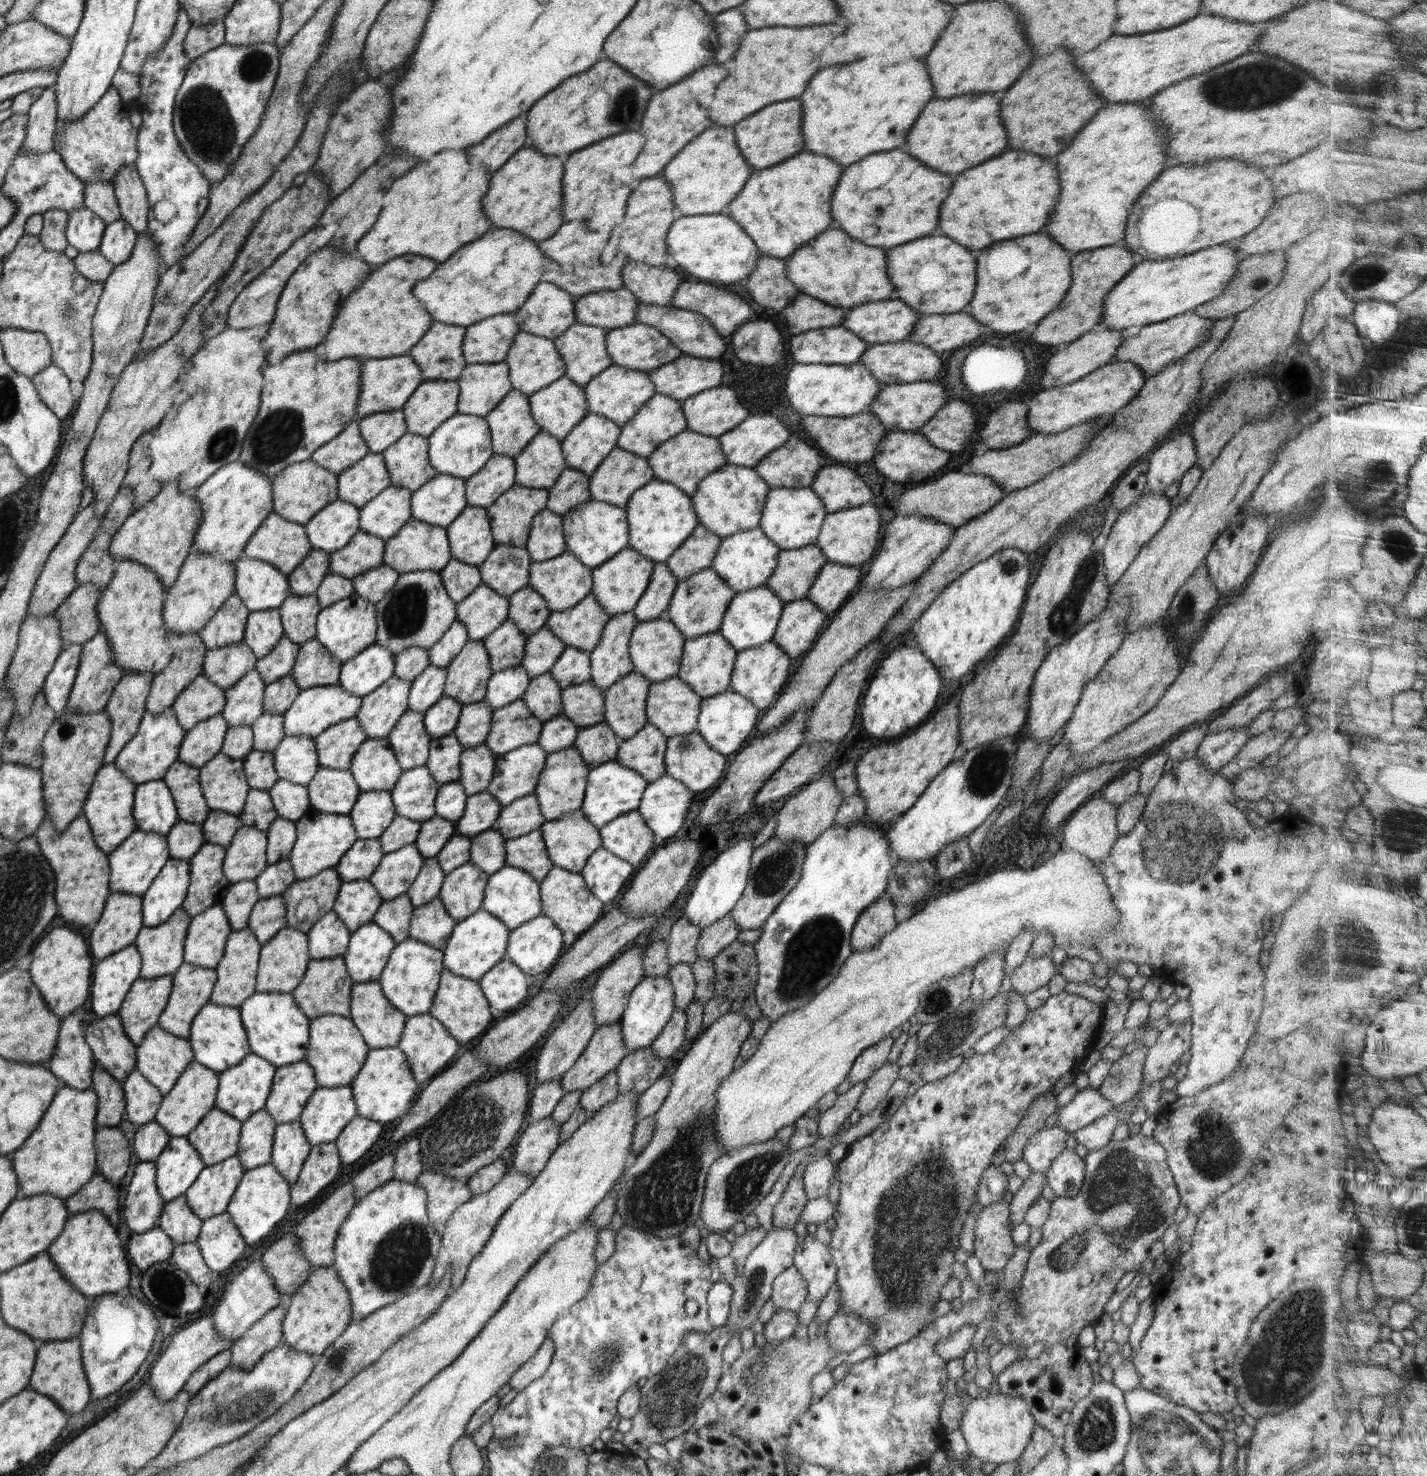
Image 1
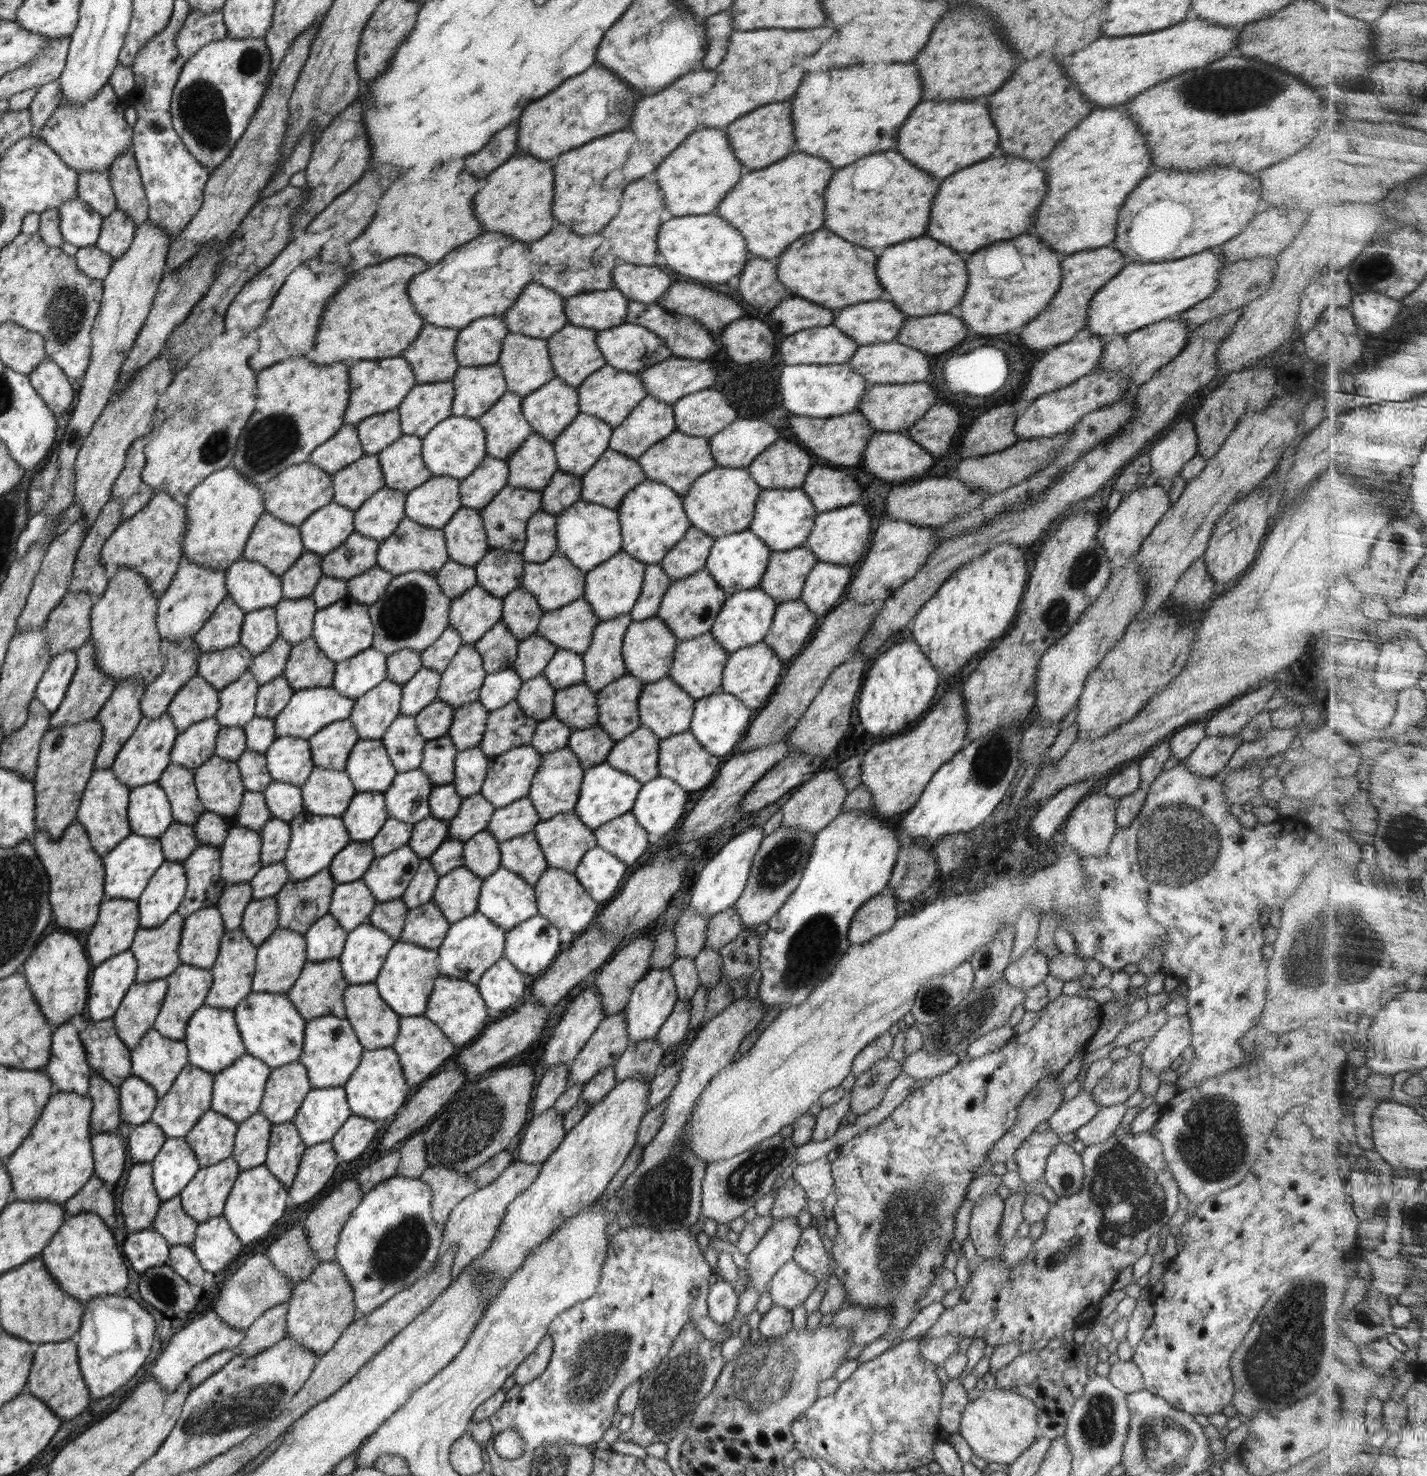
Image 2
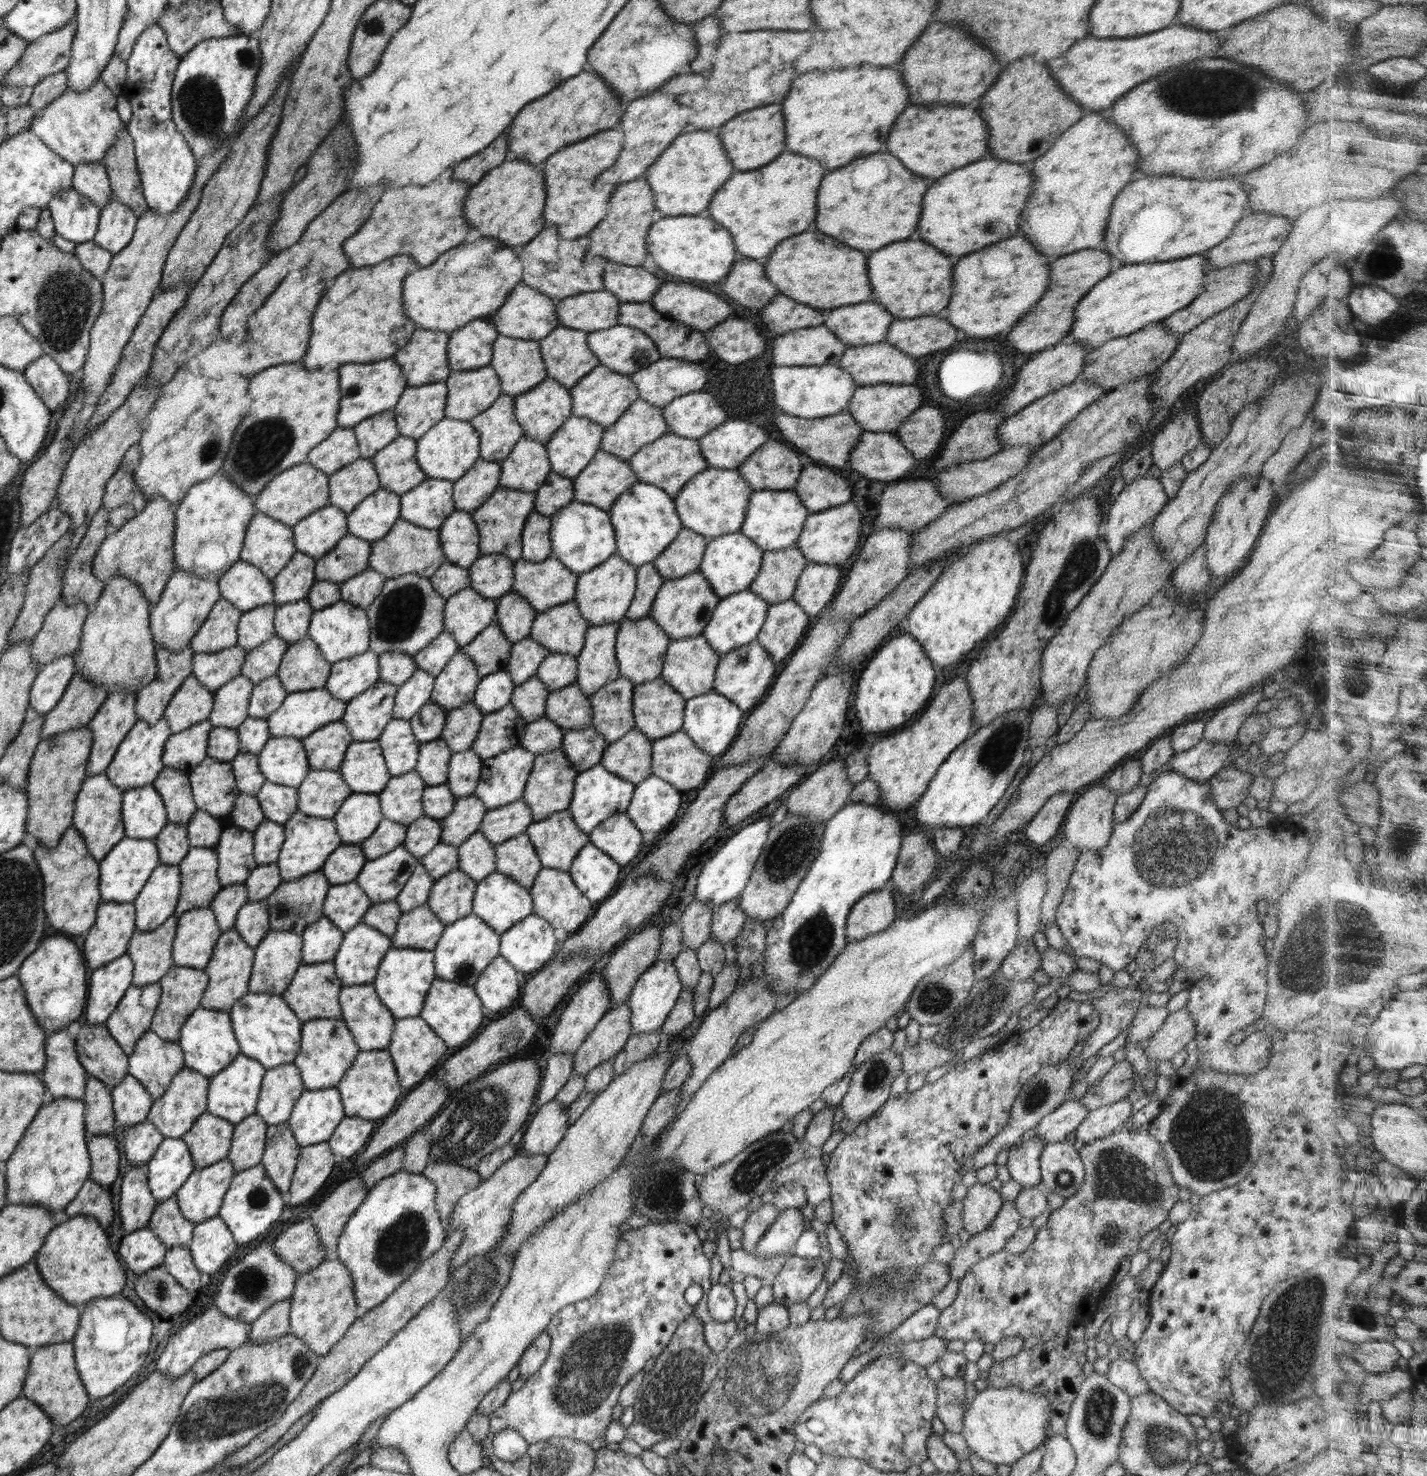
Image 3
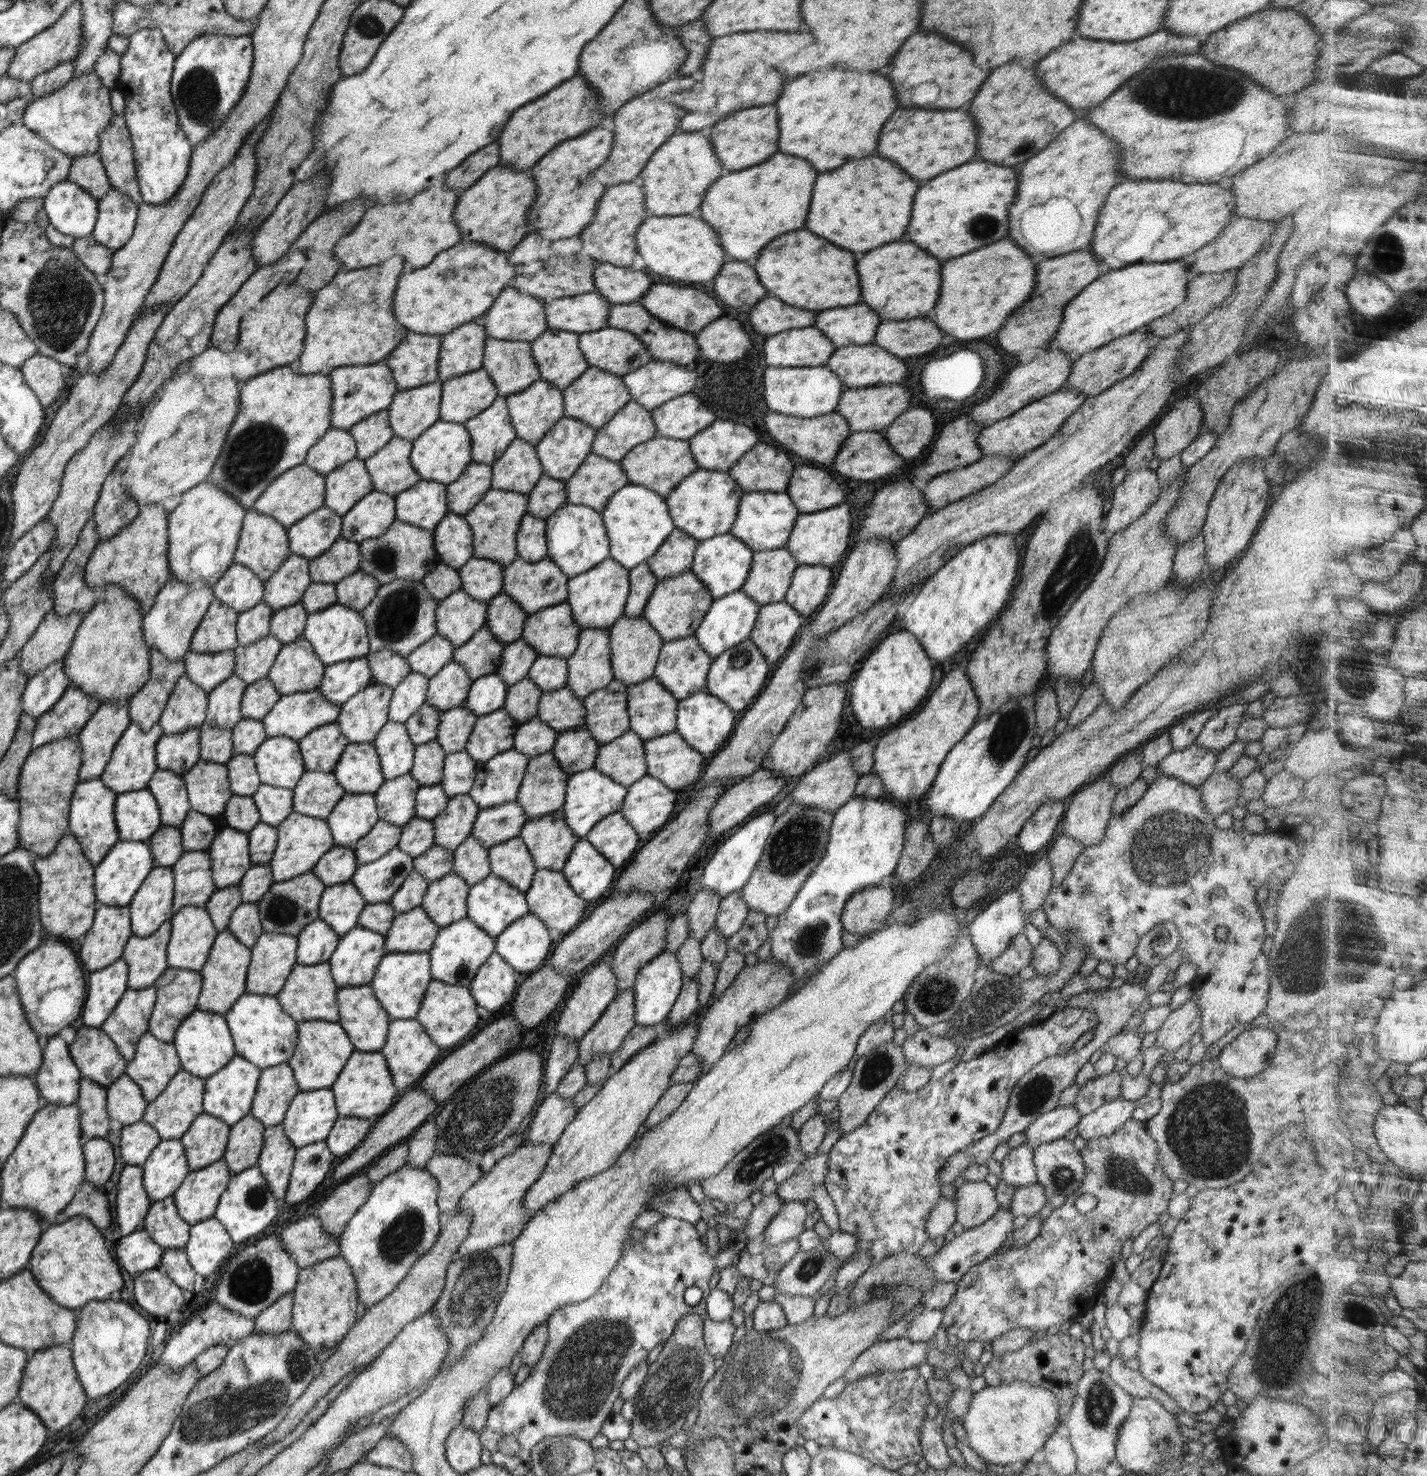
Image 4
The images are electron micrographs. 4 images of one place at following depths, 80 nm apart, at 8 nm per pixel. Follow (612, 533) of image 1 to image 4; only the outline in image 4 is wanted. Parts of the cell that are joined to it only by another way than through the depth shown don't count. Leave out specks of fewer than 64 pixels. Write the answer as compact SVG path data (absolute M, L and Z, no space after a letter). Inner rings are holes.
M568 503L554 512L545 522L547 558L556 563L566 576L578 576L609 558L611 545L602 514L589 507Z

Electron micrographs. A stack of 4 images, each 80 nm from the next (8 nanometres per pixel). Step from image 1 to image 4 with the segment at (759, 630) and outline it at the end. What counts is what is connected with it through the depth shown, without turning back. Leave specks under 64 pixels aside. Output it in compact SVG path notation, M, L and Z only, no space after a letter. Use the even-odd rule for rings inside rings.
M734 591L730 594L714 599L710 605L708 614L704 616L700 628L696 629L695 637L699 645L711 656L716 658L725 650L736 646L743 640L749 638L752 628L758 622L758 614L760 614L761 605L752 600L745 592Z

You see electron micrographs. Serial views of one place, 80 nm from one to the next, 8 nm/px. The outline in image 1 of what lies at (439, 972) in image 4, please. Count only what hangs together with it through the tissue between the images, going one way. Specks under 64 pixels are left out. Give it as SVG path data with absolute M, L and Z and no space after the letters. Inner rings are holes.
M482 908L474 914L457 921L443 950L444 969L479 983L479 980L492 969L492 966L496 966L500 961L507 959L509 932L510 930L501 920Z

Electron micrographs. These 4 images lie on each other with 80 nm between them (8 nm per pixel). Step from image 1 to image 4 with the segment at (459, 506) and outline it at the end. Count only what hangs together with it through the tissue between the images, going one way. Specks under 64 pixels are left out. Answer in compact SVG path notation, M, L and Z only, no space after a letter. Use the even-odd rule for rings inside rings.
M421 480L396 495L396 520L433 531L449 513L446 494L448 486Z

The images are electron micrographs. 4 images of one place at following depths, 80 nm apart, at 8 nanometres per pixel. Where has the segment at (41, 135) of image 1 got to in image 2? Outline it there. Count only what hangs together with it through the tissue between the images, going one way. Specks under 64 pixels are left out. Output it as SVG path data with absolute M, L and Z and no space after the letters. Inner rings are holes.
M58 79L48 82L48 84L43 84L41 87L37 87L37 93L27 108L32 115L32 138L42 140L40 130L44 128L44 123L49 119L49 116L62 100L63 90L61 89L61 82Z

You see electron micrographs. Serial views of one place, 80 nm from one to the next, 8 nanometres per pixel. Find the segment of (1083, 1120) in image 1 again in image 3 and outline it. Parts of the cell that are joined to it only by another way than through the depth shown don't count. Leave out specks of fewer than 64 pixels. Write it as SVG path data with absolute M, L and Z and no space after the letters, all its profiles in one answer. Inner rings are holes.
M1066 1100L1056 1111L1040 1120L1035 1126L1035 1136L1048 1143L1063 1141L1070 1132L1077 1129L1088 1114L1090 1111L1082 1105L1082 1100Z

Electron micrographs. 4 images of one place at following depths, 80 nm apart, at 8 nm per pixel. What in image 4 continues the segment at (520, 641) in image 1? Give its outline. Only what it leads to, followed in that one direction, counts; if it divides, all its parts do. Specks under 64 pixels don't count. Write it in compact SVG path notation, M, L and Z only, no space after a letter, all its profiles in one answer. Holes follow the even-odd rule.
M488 627L478 629L466 644L455 648L452 661L461 664L468 676L476 680L494 674L501 663L505 644L496 640Z

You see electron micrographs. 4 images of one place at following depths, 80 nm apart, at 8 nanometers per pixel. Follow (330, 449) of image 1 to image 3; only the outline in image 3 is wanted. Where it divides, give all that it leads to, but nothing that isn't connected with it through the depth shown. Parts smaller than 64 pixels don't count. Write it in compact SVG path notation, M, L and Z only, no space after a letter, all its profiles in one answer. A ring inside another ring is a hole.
M336 427L326 440L308 453L307 462L330 476L360 456L359 444L353 427Z

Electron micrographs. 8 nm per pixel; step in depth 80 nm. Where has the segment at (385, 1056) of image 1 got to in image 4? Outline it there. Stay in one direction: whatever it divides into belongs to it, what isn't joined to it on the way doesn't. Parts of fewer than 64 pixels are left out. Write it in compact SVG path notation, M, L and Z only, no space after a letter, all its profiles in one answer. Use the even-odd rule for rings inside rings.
M354 1051L348 1057L342 1072L331 1086L336 1097L336 1111L340 1117L358 1117L373 1120L386 1113L398 1099L384 1055L379 1051Z

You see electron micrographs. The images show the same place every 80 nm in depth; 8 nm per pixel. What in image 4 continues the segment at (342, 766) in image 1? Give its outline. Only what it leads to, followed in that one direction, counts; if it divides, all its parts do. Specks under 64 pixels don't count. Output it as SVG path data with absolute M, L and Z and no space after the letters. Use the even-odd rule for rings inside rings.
M336 722L319 726L308 732L304 738L298 741L302 759L306 771L333 772L333 768L338 764L344 748L348 744L348 739L340 732Z

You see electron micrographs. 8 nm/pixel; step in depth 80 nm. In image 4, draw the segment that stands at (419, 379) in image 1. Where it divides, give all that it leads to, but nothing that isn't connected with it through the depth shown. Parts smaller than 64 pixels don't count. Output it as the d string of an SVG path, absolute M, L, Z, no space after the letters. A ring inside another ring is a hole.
M384 362L362 366L340 366L326 373L332 381L332 408L330 426L348 430L363 418L387 409L398 392L392 371Z

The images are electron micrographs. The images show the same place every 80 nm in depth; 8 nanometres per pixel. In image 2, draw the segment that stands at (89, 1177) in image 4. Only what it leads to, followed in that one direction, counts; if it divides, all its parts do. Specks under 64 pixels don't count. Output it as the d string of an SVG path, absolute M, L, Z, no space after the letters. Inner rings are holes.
M116 1132L96 1133L91 1136L94 1174L112 1188L119 1181L126 1166L127 1143Z

